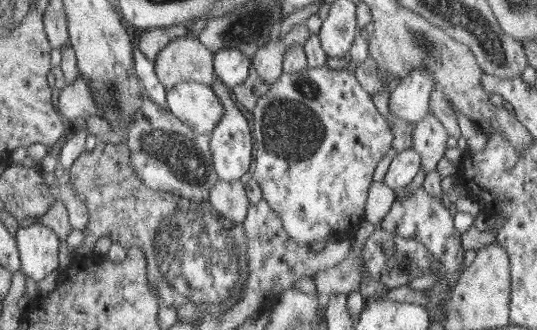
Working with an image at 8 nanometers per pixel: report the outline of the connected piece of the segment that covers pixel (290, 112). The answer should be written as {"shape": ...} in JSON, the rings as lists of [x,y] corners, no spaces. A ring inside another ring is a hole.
{"shape":[[[325,64],[317,67],[304,67],[298,72],[281,73],[268,87],[266,94],[263,94],[262,99],[255,106],[254,130],[251,134],[251,141],[253,146],[256,147],[256,152],[254,152],[254,172],[252,172],[251,177],[260,187],[262,199],[278,215],[278,219],[282,223],[281,227],[284,229],[284,233],[288,235],[288,239],[292,239],[300,247],[306,245],[312,247],[316,242],[326,242],[330,236],[336,234],[332,230],[354,230],[358,220],[362,220],[362,216],[358,216],[358,214],[364,214],[366,190],[370,188],[370,180],[372,180],[372,172],[375,172],[376,162],[390,148],[390,128],[388,128],[388,123],[384,122],[384,118],[378,112],[374,112],[374,104],[372,104],[370,96],[358,86],[358,82],[354,80],[354,76],[350,74],[348,69],[328,69]]]}

